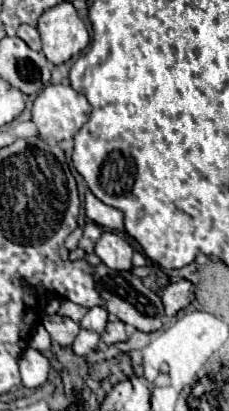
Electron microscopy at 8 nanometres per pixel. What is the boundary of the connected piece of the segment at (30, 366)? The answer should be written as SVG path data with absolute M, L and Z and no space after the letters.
M31 347L25 349L25 353L19 359L19 367L21 367L23 385L29 387L29 389L35 389L35 387L39 387L39 385L43 385L47 381L49 361L37 349L31 349Z

